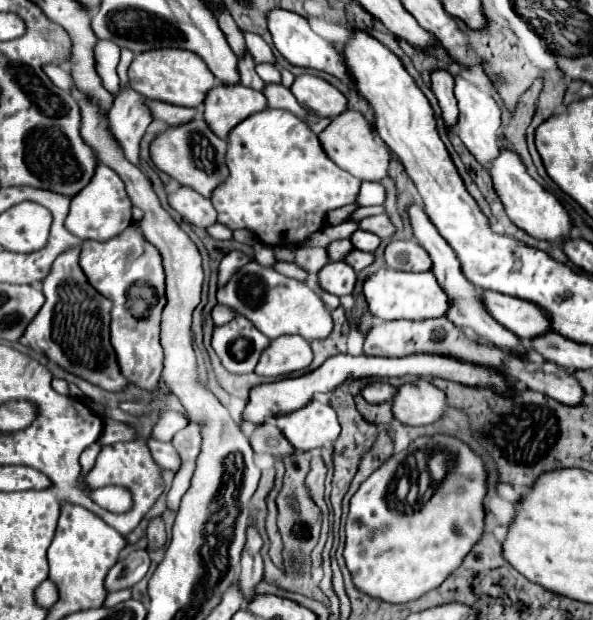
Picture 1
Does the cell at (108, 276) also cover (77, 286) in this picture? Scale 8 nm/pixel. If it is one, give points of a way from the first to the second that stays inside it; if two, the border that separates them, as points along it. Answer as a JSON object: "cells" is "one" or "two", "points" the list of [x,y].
{"cells":"two","points":[[82,245],[79,264],[83,272],[85,272],[89,284],[112,302],[110,339],[117,357]]}

